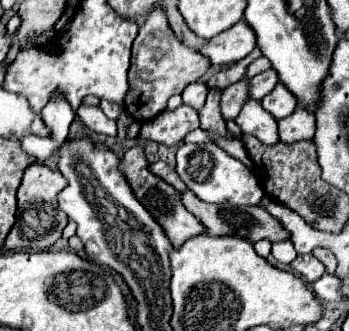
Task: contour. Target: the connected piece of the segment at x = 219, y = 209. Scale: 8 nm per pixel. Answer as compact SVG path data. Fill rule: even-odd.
M191 190L183 192L183 204L189 212L193 212L203 226L207 228L209 236L239 236L239 238L249 238L251 242L257 242L261 238L267 238L271 242L283 242L283 240L291 240L291 232L281 224L281 220L277 220L275 216L271 216L263 206L229 206L229 204L207 204L201 202Z

